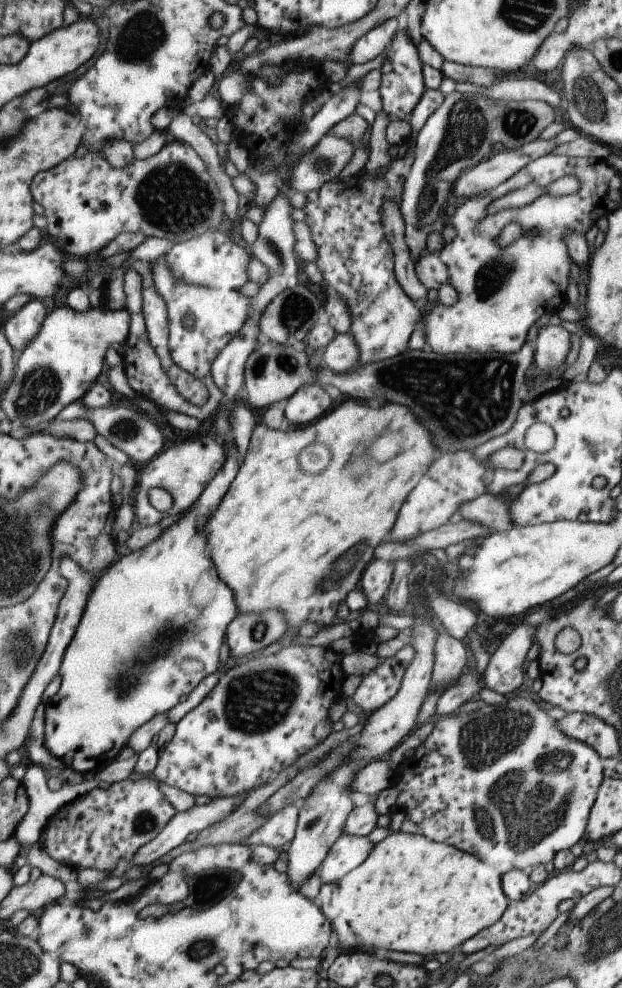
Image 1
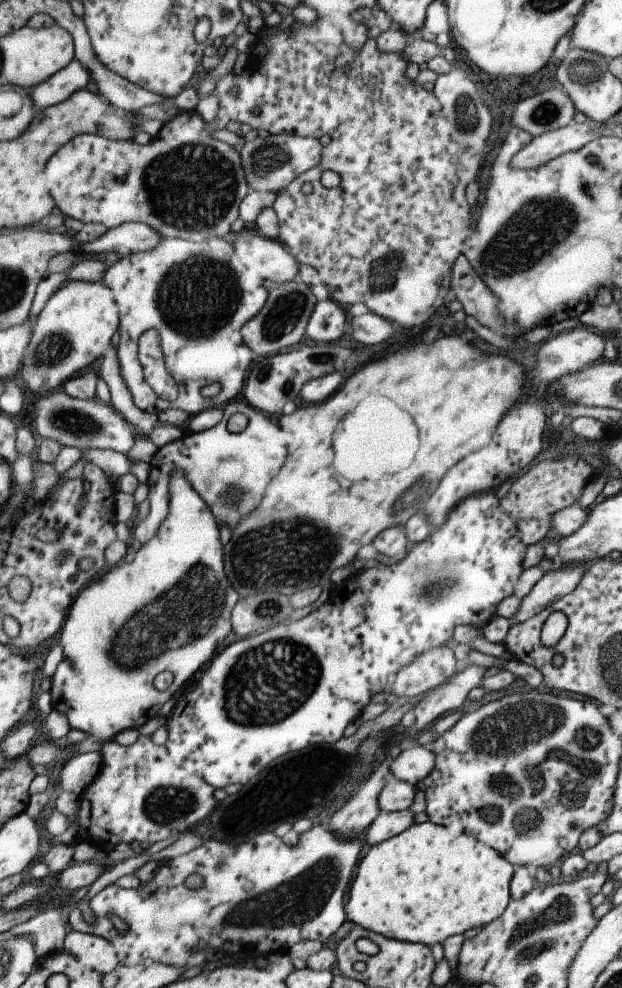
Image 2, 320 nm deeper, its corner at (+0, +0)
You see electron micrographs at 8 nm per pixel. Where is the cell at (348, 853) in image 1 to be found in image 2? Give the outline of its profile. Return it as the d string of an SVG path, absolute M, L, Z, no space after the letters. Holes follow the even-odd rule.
M413 810L381 811L381 814L365 832L365 838L373 846L404 833L405 830L414 825L413 822L415 822L415 812Z

